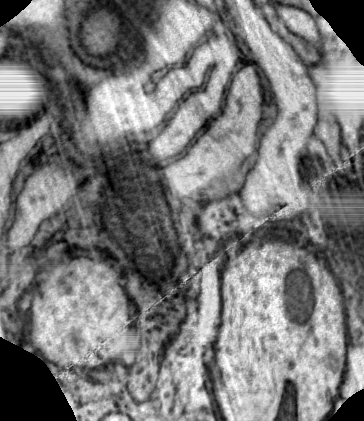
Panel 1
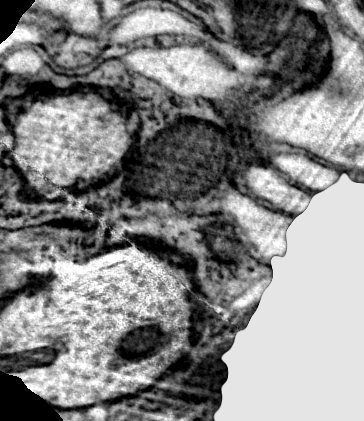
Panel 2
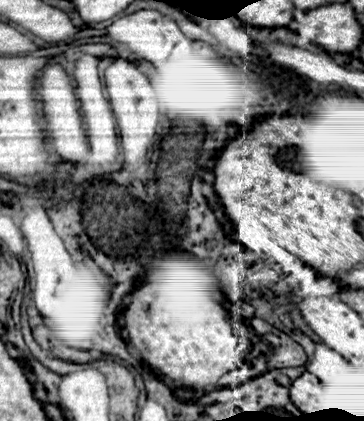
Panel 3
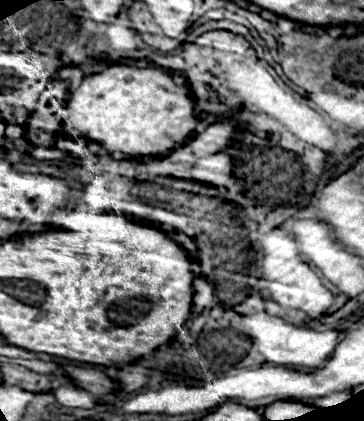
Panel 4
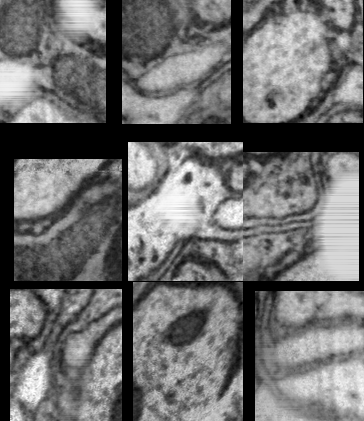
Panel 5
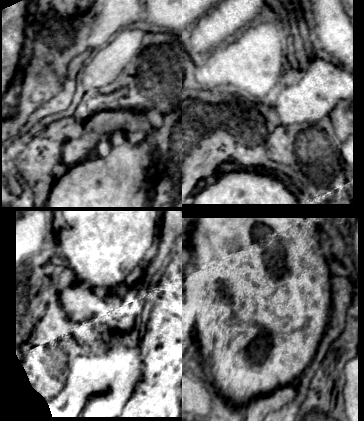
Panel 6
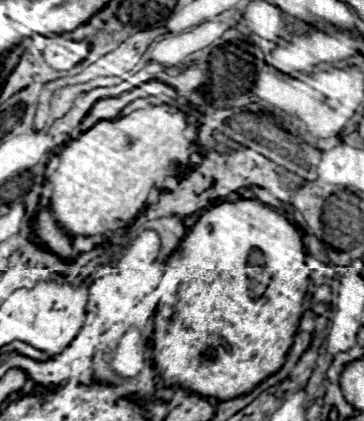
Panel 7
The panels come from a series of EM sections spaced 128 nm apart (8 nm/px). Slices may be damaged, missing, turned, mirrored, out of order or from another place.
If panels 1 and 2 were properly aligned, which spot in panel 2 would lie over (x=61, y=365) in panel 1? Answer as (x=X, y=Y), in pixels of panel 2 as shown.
(x=1, y=133)

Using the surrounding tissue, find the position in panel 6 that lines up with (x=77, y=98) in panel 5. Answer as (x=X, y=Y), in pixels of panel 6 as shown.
(x=231, y=124)

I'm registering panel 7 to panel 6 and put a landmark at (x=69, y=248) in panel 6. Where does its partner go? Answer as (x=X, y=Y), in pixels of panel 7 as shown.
(x=48, y=195)

